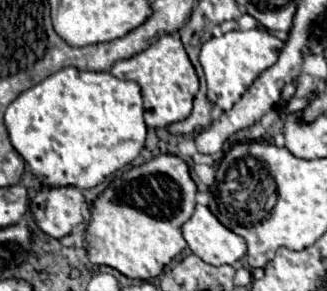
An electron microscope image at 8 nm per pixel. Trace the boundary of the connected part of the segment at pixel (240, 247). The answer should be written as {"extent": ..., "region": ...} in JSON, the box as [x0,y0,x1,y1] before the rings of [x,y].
{"extent":[181,205,245,265],"region":[[[197,205],[191,219],[181,227],[191,253],[211,265],[233,265],[245,251],[245,239],[229,231],[205,205]]]}

